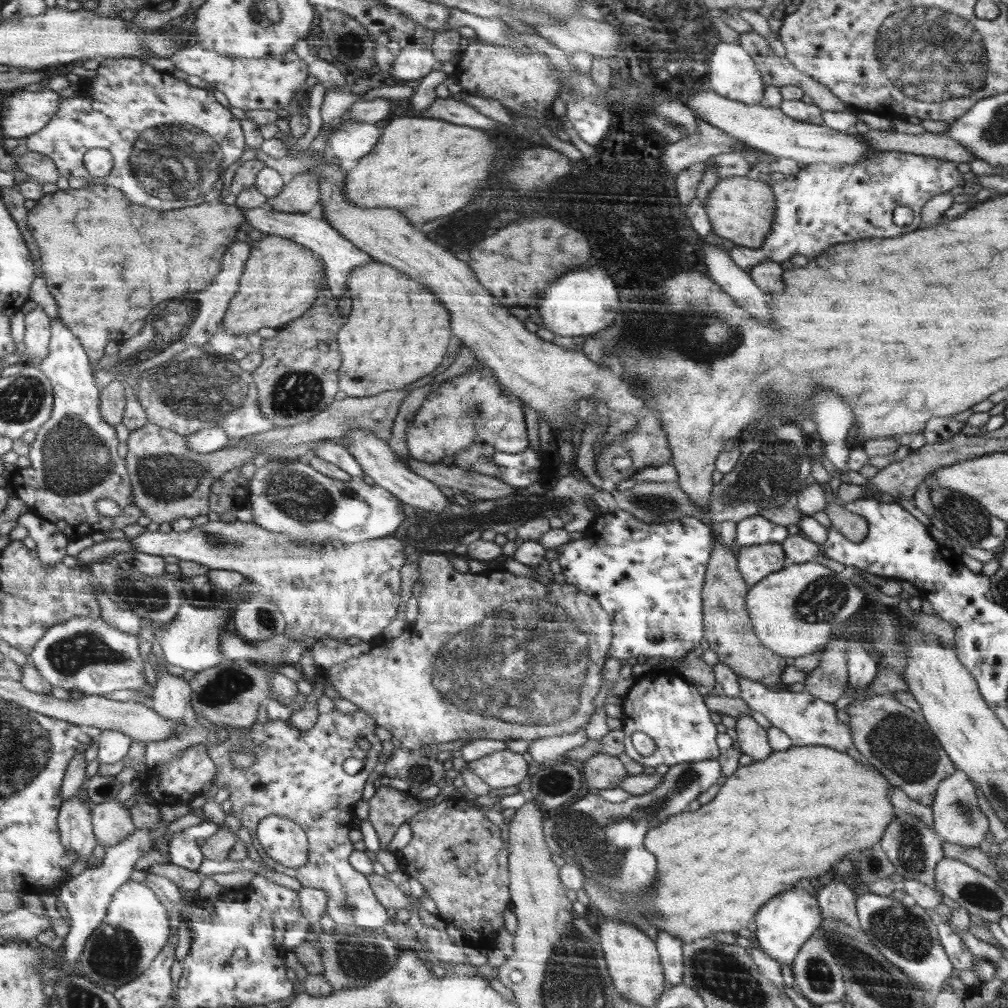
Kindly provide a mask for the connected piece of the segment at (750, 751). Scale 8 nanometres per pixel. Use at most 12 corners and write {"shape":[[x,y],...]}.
{"shape":[[750,716],[737,720],[736,738],[743,754],[768,759],[768,729]]}

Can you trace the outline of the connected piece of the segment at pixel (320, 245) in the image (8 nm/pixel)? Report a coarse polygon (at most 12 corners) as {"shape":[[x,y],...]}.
{"shape":[[245,211],[263,236],[318,254],[334,298],[354,268],[372,262],[314,213]]}

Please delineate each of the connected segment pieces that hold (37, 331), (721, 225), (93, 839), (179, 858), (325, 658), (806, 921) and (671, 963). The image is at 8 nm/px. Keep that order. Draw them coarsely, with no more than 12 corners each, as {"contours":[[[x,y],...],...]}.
{"contours":[[[42,305],[25,316],[28,358],[52,351],[53,322]],[[747,175],[719,178],[704,206],[711,230],[759,249],[776,196]],[[66,800],[59,819],[63,842],[80,858],[99,844],[94,805]],[[203,820],[170,842],[178,866],[198,871],[204,862],[198,838],[212,838],[223,826]],[[324,637],[311,649],[325,671],[368,652],[374,642]],[[799,884],[755,916],[754,942],[792,964],[822,926],[816,896]],[[658,932],[664,972],[672,985],[682,983],[684,941]]]}

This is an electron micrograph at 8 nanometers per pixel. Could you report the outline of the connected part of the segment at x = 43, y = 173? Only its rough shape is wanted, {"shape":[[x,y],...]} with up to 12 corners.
{"shape":[[13,151],[16,164],[30,178],[56,184],[62,177],[48,154]]}

